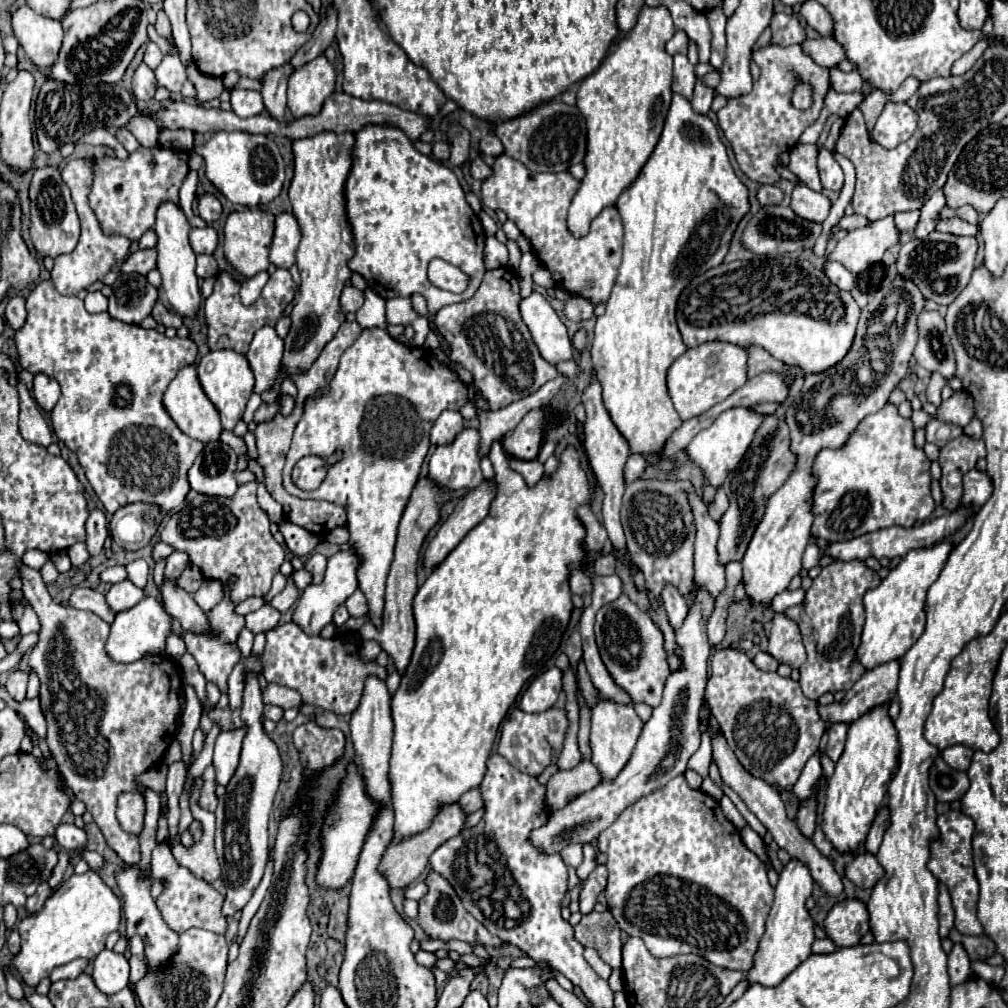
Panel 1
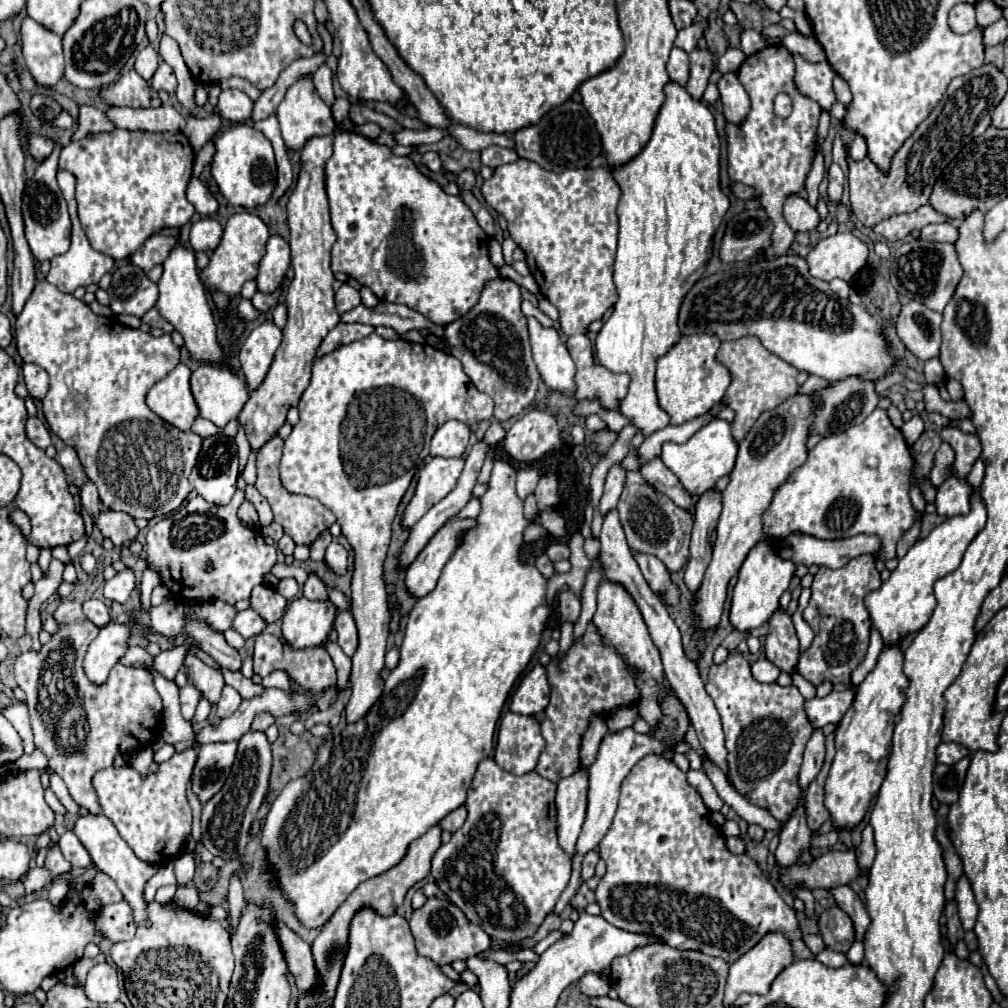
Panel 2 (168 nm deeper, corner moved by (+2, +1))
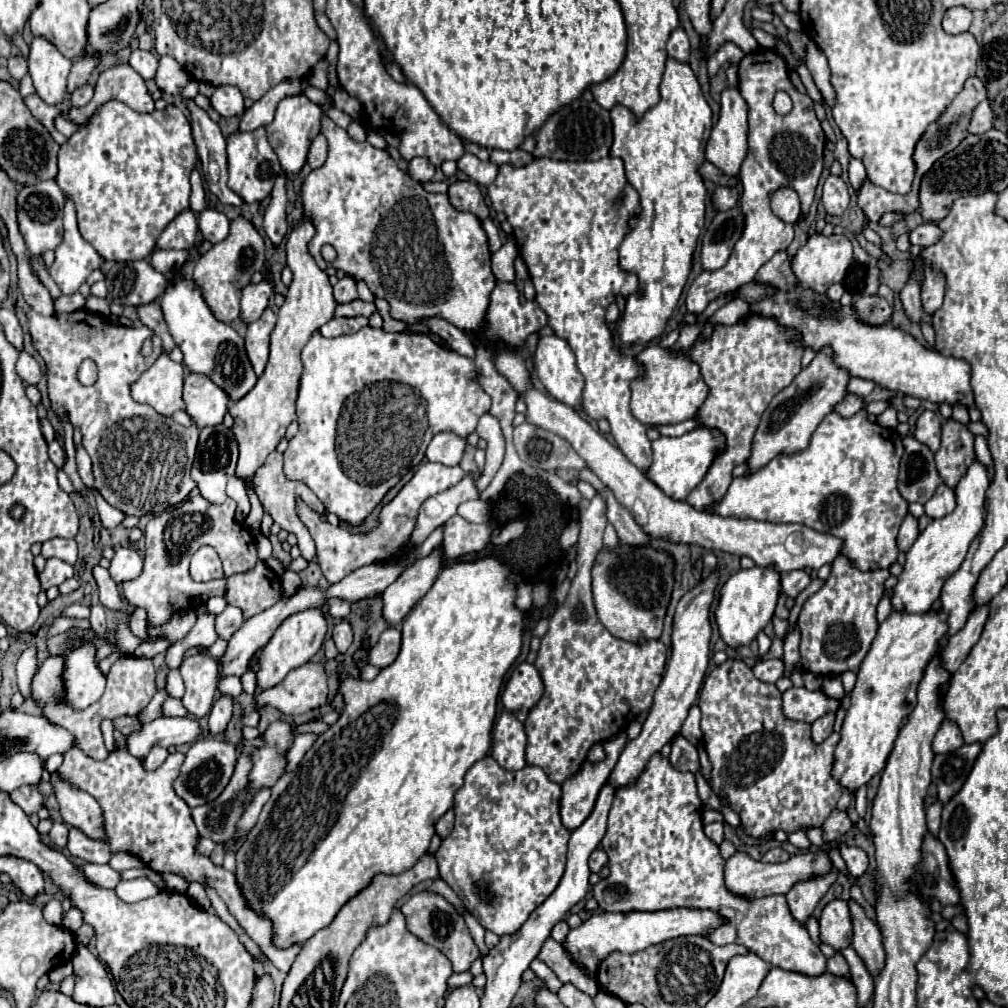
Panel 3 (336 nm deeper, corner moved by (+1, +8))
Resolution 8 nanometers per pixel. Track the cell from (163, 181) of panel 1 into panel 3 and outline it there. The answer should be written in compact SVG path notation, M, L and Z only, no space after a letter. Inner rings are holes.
M110 100L92 114L84 128L76 130L68 142L60 146L56 184L62 188L64 196L74 202L82 238L90 242L104 260L148 260L162 230L188 208L188 176L196 166L196 158L192 128L180 108L168 106L164 110L140 114L124 102Z

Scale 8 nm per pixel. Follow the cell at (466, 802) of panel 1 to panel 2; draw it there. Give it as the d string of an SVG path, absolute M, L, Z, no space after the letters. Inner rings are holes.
M461 805L455 811L451 811L447 817L443 817L439 825L441 825L441 829L455 833L465 823L465 819L467 819L467 809L465 809L465 805Z

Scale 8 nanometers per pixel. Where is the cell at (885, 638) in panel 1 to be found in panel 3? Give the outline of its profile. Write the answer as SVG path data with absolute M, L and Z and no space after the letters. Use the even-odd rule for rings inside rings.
M974 460L966 474L960 478L958 486L954 488L956 494L956 510L944 518L932 520L924 532L916 538L912 548L906 552L906 564L904 572L898 578L898 584L894 586L894 598L892 606L894 610L906 612L928 612L934 602L940 598L940 590L944 582L960 568L960 564L966 558L966 552L972 544L972 540L980 534L984 526L985 496L988 490L988 478L986 466L978 460Z

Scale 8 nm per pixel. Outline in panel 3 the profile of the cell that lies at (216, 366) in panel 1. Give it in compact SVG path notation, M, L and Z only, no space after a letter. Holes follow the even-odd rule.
M186 374L182 400L186 414L198 428L220 424L230 402L226 392L202 374Z

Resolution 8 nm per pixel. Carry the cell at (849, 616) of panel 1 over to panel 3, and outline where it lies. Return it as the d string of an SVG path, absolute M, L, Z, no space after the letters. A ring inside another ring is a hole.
M838 556L832 562L832 572L824 586L812 594L798 618L798 628L802 634L800 640L800 654L802 654L802 668L816 674L816 676L840 676L846 670L858 672L860 662L864 660L876 630L876 606L884 594L884 582L890 576L890 570L874 570L874 572L860 572L850 566L844 556Z

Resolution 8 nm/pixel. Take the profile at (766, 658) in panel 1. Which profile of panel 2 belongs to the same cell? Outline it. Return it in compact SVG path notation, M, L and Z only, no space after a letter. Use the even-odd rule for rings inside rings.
M765 657L757 659L753 665L751 665L751 671L753 671L753 677L761 683L775 683L777 677L779 677L779 667L775 667L771 661L767 661Z

